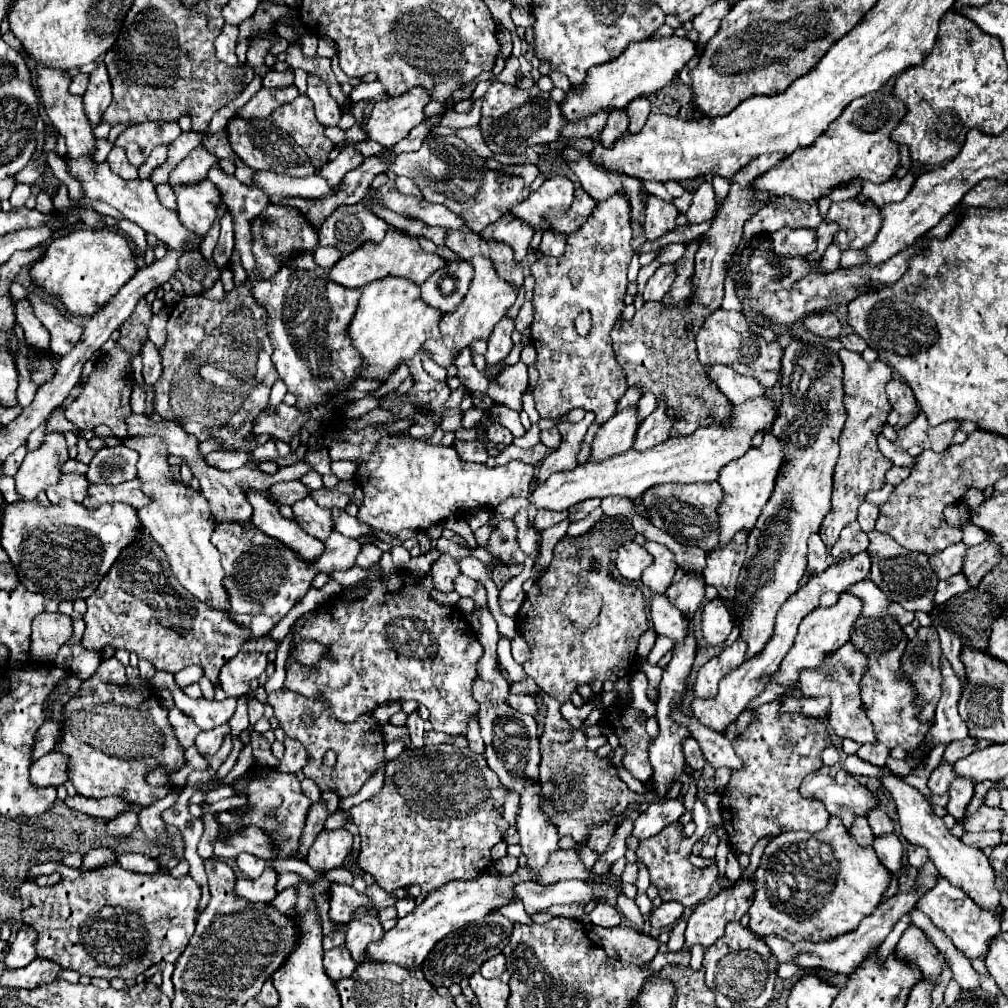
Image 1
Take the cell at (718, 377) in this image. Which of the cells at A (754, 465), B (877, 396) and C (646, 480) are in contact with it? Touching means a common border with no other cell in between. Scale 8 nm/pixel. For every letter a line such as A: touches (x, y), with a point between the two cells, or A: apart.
A: apart
B: apart
C: touches (750, 399)

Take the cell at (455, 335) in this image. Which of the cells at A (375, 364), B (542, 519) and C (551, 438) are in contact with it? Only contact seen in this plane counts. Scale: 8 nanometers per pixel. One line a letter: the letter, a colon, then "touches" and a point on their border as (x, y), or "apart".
A: touches (424, 342)
B: apart
C: apart

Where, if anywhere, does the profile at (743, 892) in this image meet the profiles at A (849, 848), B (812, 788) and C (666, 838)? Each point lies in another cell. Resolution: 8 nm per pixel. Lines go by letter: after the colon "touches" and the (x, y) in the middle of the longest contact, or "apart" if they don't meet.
A: touches (752, 896)
B: apart
C: touches (698, 904)

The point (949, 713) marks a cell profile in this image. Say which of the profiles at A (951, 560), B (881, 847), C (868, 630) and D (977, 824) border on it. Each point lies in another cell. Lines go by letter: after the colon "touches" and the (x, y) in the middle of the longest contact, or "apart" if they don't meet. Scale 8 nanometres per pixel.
A: apart
B: apart
C: touches (926, 734)
D: apart

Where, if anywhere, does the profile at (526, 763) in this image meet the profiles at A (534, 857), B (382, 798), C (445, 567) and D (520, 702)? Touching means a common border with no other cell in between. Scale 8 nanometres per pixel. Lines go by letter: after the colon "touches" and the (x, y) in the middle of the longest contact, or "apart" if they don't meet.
A: touches (526, 782)
B: touches (494, 772)
C: touches (455, 579)
D: touches (515, 709)

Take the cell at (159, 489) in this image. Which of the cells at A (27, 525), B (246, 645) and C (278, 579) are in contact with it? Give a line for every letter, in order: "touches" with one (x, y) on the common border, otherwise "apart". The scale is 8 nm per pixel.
A: touches (140, 522)
B: touches (178, 579)
C: touches (221, 566)

